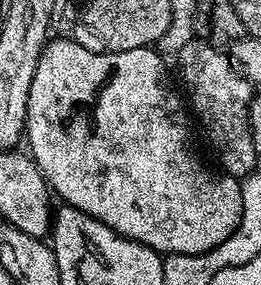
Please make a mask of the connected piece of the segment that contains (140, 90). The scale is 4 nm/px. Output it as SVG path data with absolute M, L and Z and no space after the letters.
M56 37L51 42L56 46L56 143L40 143L40 152L37 155L44 155L44 159L35 159L41 171L50 173L47 176L49 188L57 196L60 194L67 206L78 208L82 213L86 213L90 217L102 221L110 229L114 229L117 235L138 241L152 251L161 252L165 256L201 255L207 251L213 251L215 247L222 245L222 241L229 239L240 228L240 222L244 216L241 180L237 176L227 173L215 175L192 152L192 131L188 128L190 115L186 110L185 100L179 90L176 92L168 84L168 71L164 68L164 59L156 52L156 49L143 47L129 51L105 51L103 49L91 51L90 48L83 47L82 44L75 43L72 39Z

